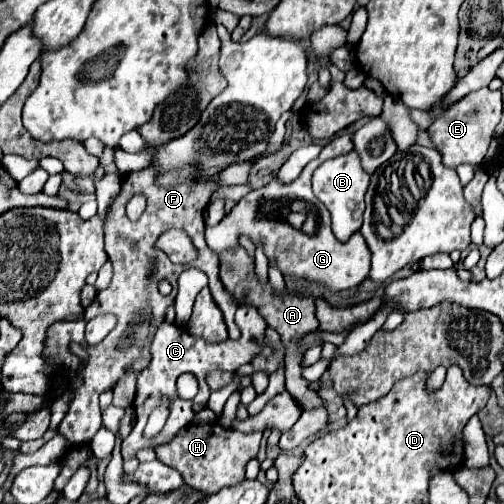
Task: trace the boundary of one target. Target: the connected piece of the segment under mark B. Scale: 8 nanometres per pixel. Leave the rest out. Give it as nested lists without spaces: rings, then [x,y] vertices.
[[[357,151],[329,159],[315,169],[313,193],[331,213],[331,229],[333,229],[333,235],[337,237],[337,241],[345,243],[353,233],[357,233],[361,229],[363,211],[365,211],[363,197],[365,197],[367,187],[369,187],[369,175],[361,167],[361,159],[359,159]]]

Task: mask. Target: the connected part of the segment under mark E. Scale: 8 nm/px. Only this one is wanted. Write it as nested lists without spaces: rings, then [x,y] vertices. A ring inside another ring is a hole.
[[[489,87],[473,91],[465,95],[461,101],[441,111],[429,127],[429,137],[435,143],[437,151],[441,153],[443,165],[445,167],[457,167],[461,163],[469,163],[473,167],[481,165],[499,119],[501,119],[501,91],[491,91]]]

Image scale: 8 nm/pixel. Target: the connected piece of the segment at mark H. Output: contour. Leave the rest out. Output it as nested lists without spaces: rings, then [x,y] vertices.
[[[217,421],[215,425],[187,425],[169,443],[153,447],[157,459],[181,473],[185,485],[195,491],[213,495],[223,487],[231,487],[245,477],[245,467],[257,457],[261,433],[241,433],[235,429],[225,429]]]

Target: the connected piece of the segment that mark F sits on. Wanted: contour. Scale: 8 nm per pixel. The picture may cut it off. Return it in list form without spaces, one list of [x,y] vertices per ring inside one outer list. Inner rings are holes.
[[[189,165],[189,169],[183,169],[181,173],[153,173],[153,169],[141,169],[141,171],[133,171],[133,173],[127,173],[121,181],[121,191],[117,195],[117,199],[113,201],[111,205],[111,213],[105,221],[105,251],[107,251],[107,257],[111,259],[113,263],[113,279],[111,279],[111,287],[101,291],[95,301],[85,309],[85,315],[83,319],[77,319],[77,321],[63,321],[63,323],[55,323],[51,329],[49,329],[49,339],[47,339],[47,349],[45,353],[53,357],[57,357],[57,365],[53,371],[59,371],[59,387],[53,389],[53,395],[61,395],[65,391],[73,391],[75,397],[71,401],[71,407],[69,407],[69,413],[65,415],[65,419],[61,421],[59,425],[59,433],[63,437],[67,437],[73,445],[85,445],[91,441],[93,433],[97,433],[97,429],[101,427],[101,409],[99,409],[99,395],[111,387],[115,387],[115,383],[127,373],[125,369],[131,369],[131,371],[141,371],[145,369],[145,365],[149,363],[149,343],[151,343],[151,337],[157,329],[157,325],[163,321],[165,317],[165,309],[169,305],[173,305],[175,301],[175,287],[177,287],[177,277],[179,273],[185,269],[183,265],[175,265],[169,261],[169,257],[155,249],[153,243],[157,241],[157,237],[167,231],[167,229],[183,229],[191,239],[193,239],[193,245],[197,249],[197,253],[209,253],[209,289],[211,289],[211,295],[213,299],[217,301],[217,306],[222,311],[224,321],[228,329],[229,338],[232,340],[239,339],[241,332],[235,323],[235,311],[237,311],[237,301],[235,297],[223,287],[221,279],[219,279],[219,259],[217,259],[217,253],[213,253],[205,239],[203,239],[203,231],[205,231],[205,223],[203,223],[203,211],[207,209],[209,205],[209,199],[211,195],[217,191],[217,183],[213,181],[213,177],[217,173],[221,173],[225,167],[219,167],[219,169],[197,169],[197,165]],[[133,195],[145,195],[147,197],[147,207],[143,211],[143,215],[137,219],[137,221],[129,221],[127,215],[125,215],[125,203],[133,197]],[[159,279],[167,279],[171,285],[173,285],[173,293],[163,297],[159,291],[157,291],[157,283]],[[101,313],[113,313],[117,317],[117,325],[115,329],[95,347],[87,345],[85,343],[85,325],[89,319],[93,319],[95,315],[101,315]],[[71,343],[81,343],[81,345],[87,345],[87,353],[89,353],[89,363],[85,365],[83,373],[79,375],[79,359],[71,353],[69,345]]]

